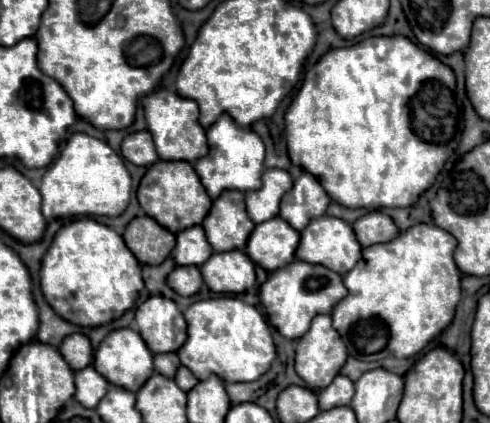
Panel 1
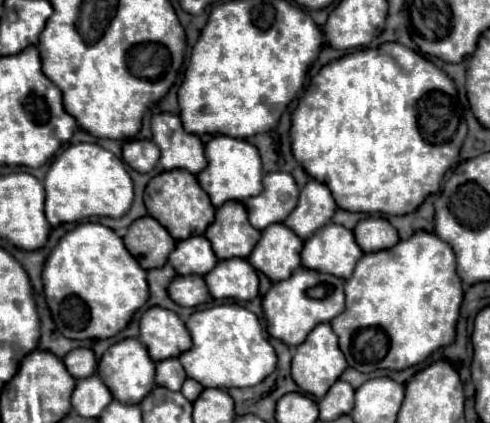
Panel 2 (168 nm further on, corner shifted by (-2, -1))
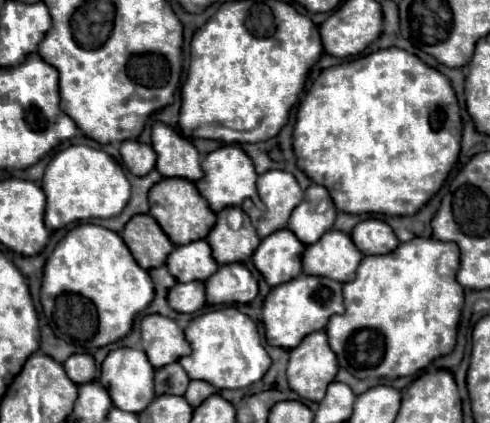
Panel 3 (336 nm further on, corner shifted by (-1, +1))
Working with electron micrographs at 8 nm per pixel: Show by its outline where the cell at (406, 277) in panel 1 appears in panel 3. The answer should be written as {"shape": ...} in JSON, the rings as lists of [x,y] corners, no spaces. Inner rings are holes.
{"shape":[[[415,237],[401,243],[385,257],[363,257],[357,277],[343,285],[345,313],[333,315],[325,327],[329,345],[337,353],[339,367],[357,379],[369,377],[407,377],[425,369],[437,357],[449,355],[455,347],[457,323],[463,309],[463,287],[457,285],[455,273],[459,269],[459,249],[453,243],[437,239]]]}

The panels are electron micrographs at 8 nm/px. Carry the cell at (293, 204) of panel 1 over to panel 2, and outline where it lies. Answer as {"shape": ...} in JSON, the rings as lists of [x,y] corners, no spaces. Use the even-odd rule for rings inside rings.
{"shape":[[[308,181],[300,191],[296,209],[286,217],[286,227],[290,227],[300,239],[308,239],[318,227],[330,223],[336,211],[336,203],[330,189],[324,183]]]}

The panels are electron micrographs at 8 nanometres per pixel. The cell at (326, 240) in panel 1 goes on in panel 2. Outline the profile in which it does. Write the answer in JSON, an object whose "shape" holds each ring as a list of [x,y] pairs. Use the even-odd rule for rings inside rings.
{"shape":[[[328,223],[306,239],[302,249],[302,265],[348,279],[362,255],[364,253],[350,229]]]}

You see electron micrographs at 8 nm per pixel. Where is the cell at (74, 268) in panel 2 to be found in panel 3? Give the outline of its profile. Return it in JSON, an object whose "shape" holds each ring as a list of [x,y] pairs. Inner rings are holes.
{"shape":[[[78,223],[55,247],[45,263],[41,305],[55,335],[71,345],[95,351],[123,339],[137,313],[153,301],[153,281],[137,265],[123,239],[105,227]]]}

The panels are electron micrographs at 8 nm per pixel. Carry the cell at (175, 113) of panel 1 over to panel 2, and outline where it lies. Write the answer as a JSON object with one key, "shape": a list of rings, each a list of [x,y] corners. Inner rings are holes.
{"shape":[[[158,113],[152,117],[152,135],[154,143],[158,143],[162,155],[160,165],[170,169],[186,169],[190,173],[202,171],[206,167],[204,143],[198,135],[186,133],[182,121],[174,113]]]}

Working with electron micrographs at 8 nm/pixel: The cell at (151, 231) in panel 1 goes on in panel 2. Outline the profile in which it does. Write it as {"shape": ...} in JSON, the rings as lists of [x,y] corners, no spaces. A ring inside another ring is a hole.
{"shape":[[[150,215],[136,219],[128,227],[124,243],[144,269],[162,267],[172,249],[176,247],[172,235]]]}

